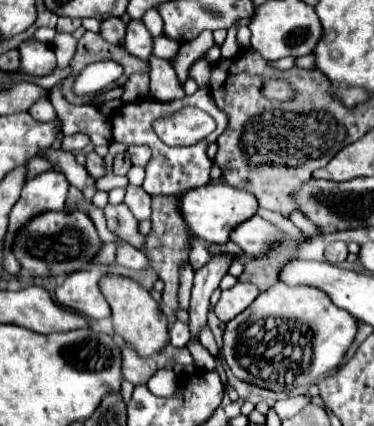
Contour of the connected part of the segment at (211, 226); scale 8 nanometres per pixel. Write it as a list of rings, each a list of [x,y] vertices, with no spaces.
[[[210,183],[206,187],[198,187],[190,193],[182,193],[182,215],[186,219],[186,223],[190,225],[192,233],[208,243],[218,243],[224,245],[230,241],[230,233],[234,227],[238,227],[240,223],[248,221],[250,217],[254,217],[258,211],[258,201],[256,197],[246,191],[246,189],[238,189],[226,183]]]

